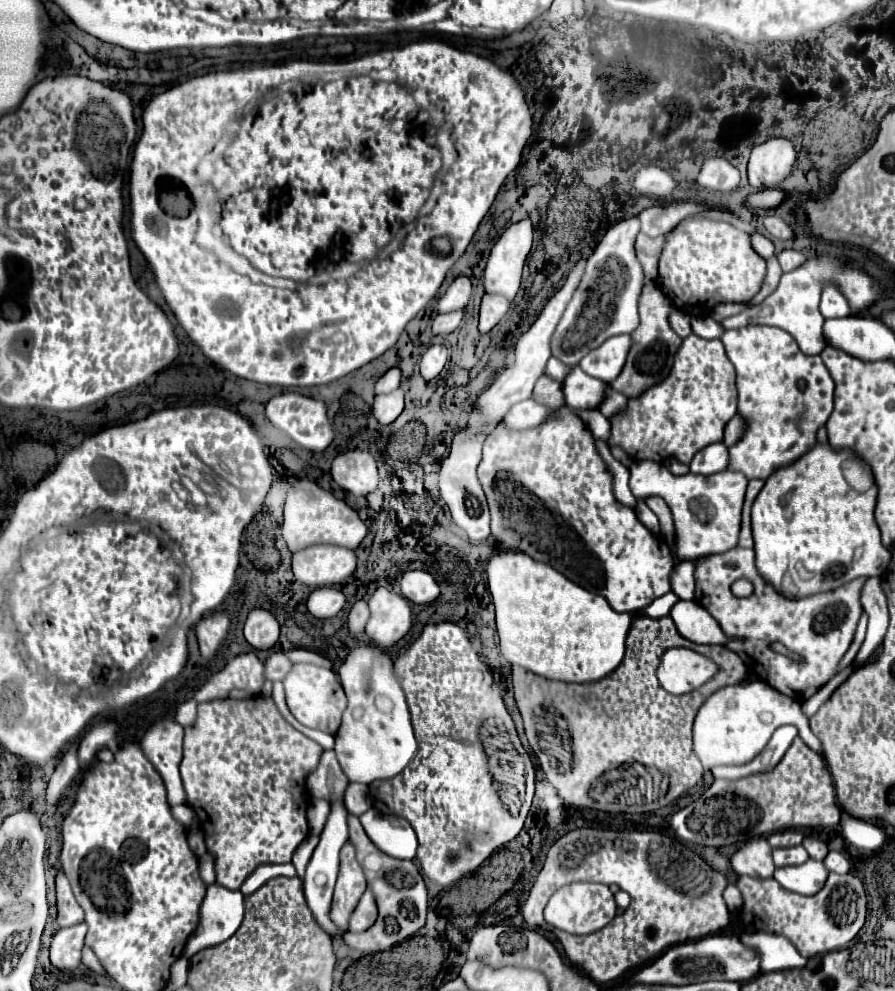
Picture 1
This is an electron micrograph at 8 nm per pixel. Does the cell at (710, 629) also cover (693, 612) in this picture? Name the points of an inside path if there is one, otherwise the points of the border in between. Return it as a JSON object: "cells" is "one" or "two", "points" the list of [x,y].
{"cells":"one","points":[[705,617]]}

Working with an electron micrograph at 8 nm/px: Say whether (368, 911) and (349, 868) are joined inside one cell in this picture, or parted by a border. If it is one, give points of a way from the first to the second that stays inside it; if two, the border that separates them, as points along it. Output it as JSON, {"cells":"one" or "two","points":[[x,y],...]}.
{"cells":"two","points":[[350,933],[350,918],[364,892],[367,891],[368,886]]}

